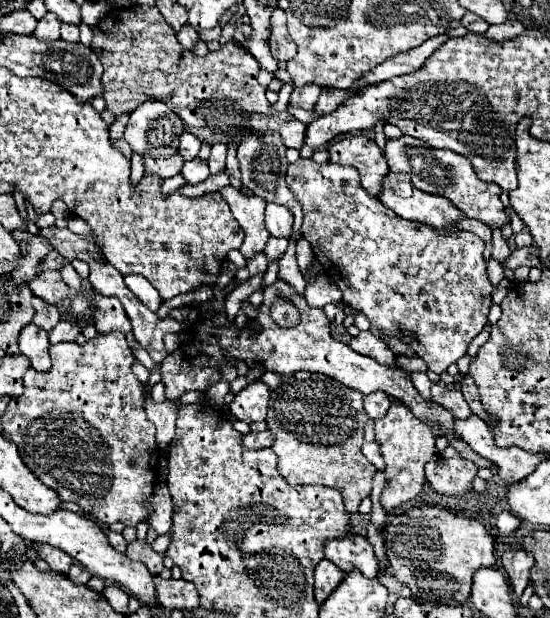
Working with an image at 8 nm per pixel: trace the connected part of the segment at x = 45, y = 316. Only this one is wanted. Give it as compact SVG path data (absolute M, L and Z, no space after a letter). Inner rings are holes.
M33 298L33 308L35 308L35 316L33 316L33 324L37 324L39 328L43 328L45 332L53 330L55 324L61 320L59 310L55 304L47 304L41 298Z

